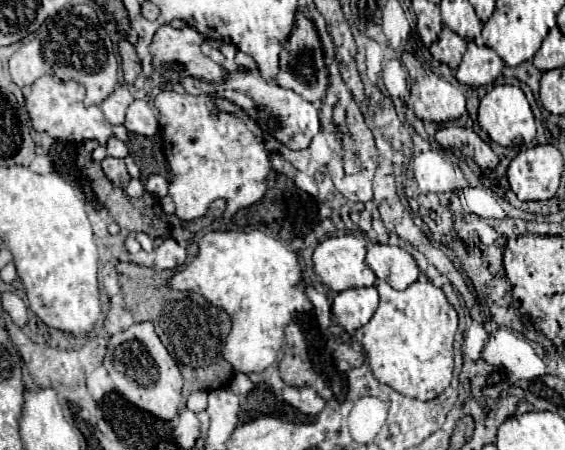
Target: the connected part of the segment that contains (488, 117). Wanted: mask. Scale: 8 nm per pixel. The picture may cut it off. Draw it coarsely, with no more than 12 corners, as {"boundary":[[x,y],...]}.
{"boundary":[[495,85],[479,127],[503,147],[535,139],[535,117],[517,85]]}

